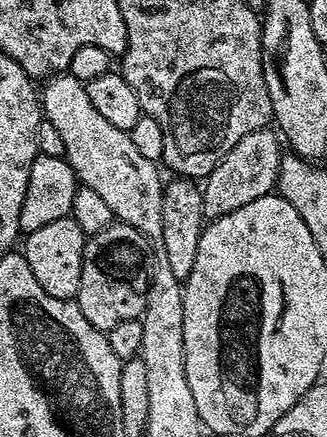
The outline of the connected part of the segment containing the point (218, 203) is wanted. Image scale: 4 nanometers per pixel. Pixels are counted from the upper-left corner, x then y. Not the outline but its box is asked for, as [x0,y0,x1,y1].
[201,128,282,221]

